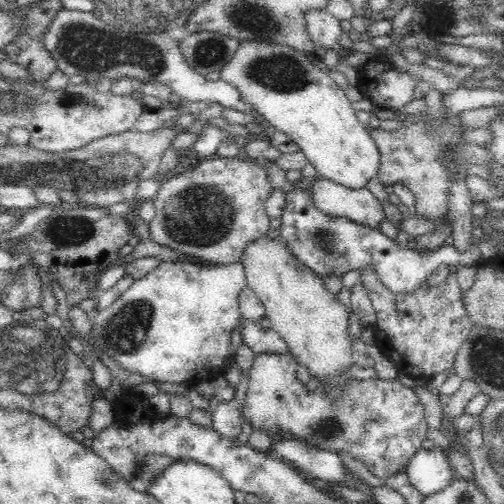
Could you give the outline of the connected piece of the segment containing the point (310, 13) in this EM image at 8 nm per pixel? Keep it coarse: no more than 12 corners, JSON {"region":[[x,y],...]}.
{"region":[[326,9],[306,10],[306,28],[319,52],[342,34],[340,19]]}

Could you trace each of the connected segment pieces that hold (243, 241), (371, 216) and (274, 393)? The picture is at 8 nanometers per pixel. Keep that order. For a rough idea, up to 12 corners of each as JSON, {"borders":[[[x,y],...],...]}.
{"borders":[[[211,156],[158,178],[149,236],[215,265],[275,222],[267,164]],[[324,177],[308,188],[312,205],[378,229],[380,201],[366,187],[346,188]],[[288,353],[254,355],[255,433],[344,450],[424,496],[457,478],[397,378],[352,379],[331,404]]]}

